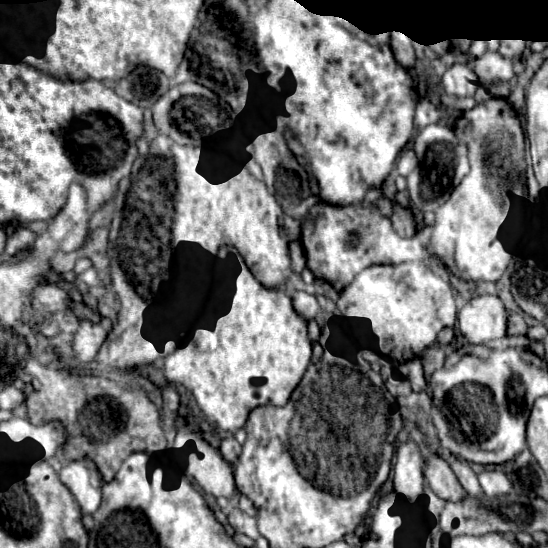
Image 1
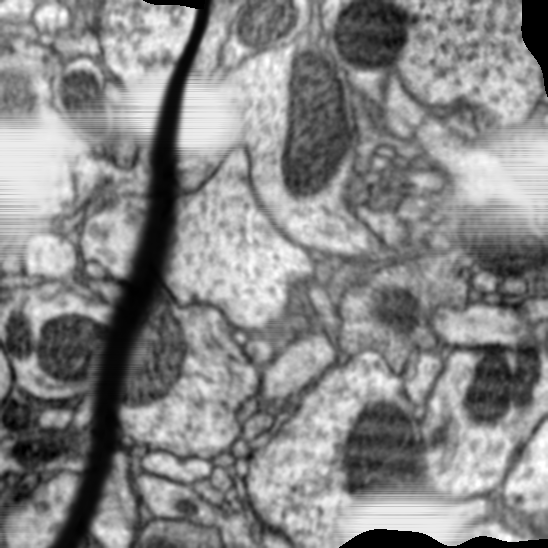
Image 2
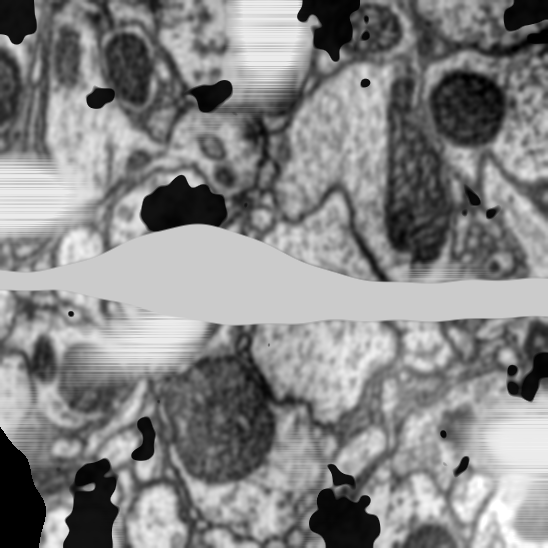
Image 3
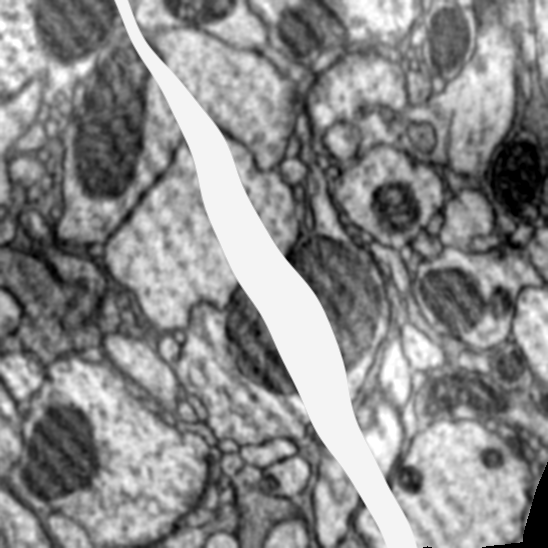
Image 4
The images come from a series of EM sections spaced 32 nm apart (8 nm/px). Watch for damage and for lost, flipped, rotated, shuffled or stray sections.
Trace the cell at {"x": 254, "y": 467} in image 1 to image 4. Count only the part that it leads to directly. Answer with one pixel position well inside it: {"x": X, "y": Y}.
{"x": 258, "y": 372}

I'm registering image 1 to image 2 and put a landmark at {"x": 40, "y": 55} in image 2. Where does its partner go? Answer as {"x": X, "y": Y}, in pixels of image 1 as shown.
{"x": 475, "y": 119}

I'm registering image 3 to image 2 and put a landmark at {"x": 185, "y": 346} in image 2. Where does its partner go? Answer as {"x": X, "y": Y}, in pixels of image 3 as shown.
{"x": 271, "y": 437}

